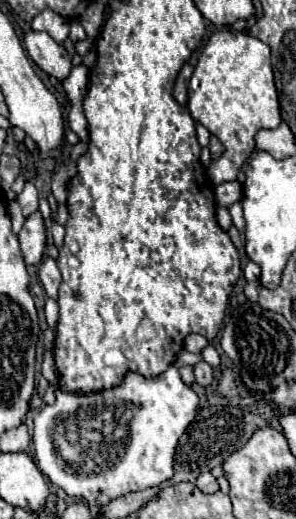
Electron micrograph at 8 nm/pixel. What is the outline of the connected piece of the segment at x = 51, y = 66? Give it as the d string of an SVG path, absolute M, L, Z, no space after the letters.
M28 31L24 35L24 45L32 61L44 69L48 75L58 77L60 81L68 77L72 63L62 45L58 45L48 33L44 31Z

